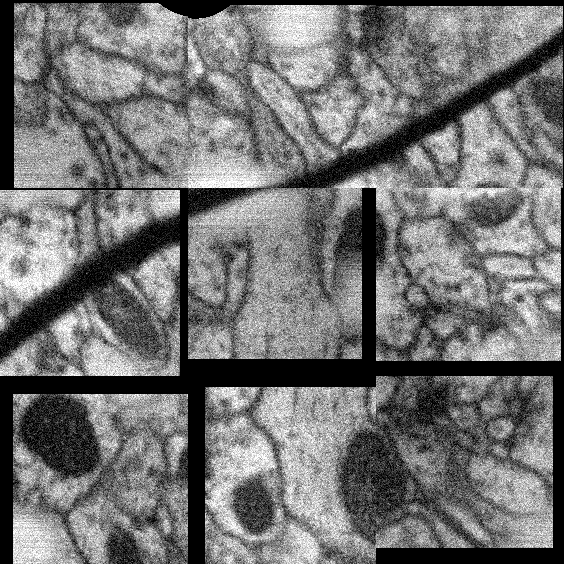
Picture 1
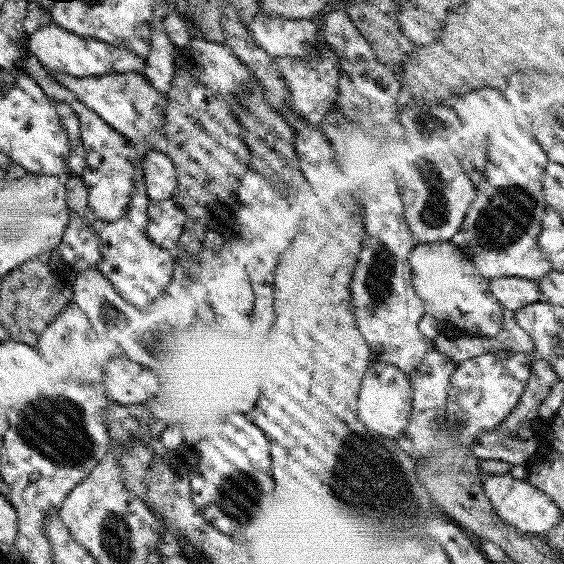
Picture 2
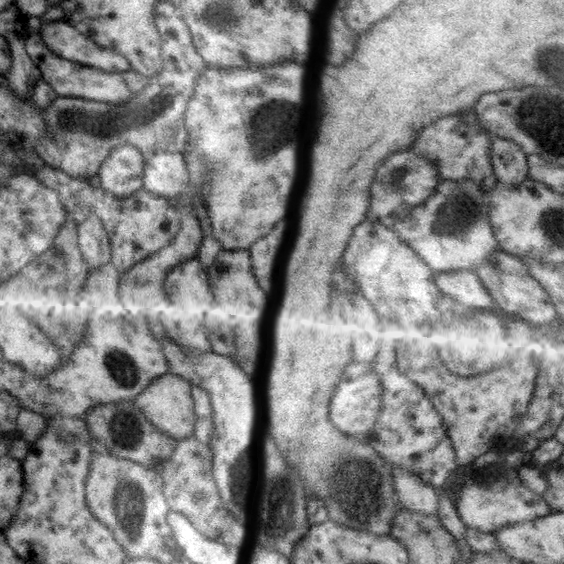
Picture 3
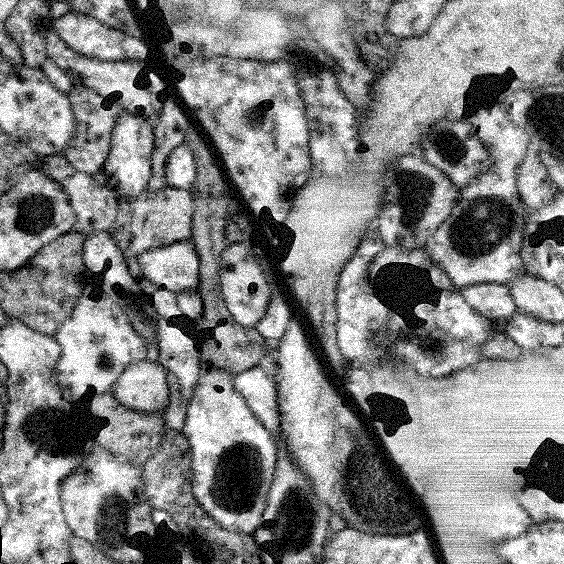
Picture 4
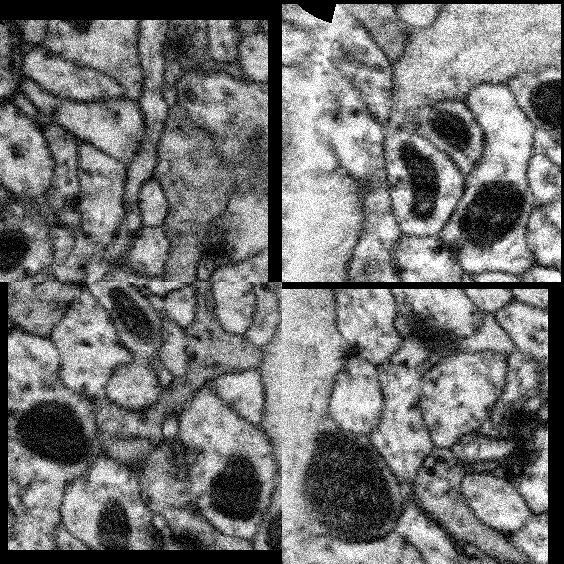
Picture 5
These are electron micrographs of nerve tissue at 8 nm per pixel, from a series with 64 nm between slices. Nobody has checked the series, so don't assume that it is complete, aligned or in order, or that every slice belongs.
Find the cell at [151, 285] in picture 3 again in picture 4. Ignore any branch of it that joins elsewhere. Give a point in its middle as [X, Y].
[177, 343]

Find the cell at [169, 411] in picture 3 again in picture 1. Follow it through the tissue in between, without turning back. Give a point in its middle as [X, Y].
[104, 366]

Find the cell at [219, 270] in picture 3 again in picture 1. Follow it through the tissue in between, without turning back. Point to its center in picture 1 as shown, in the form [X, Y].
[201, 269]

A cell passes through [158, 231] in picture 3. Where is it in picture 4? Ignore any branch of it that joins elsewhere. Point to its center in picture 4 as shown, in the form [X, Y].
[156, 218]

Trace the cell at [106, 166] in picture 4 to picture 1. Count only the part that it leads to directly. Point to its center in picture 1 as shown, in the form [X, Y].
[123, 224]

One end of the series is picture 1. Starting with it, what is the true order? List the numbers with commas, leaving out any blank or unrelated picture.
1, 2, 5, 4, 3

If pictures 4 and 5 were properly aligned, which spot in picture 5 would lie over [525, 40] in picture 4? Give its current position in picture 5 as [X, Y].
[529, 29]

